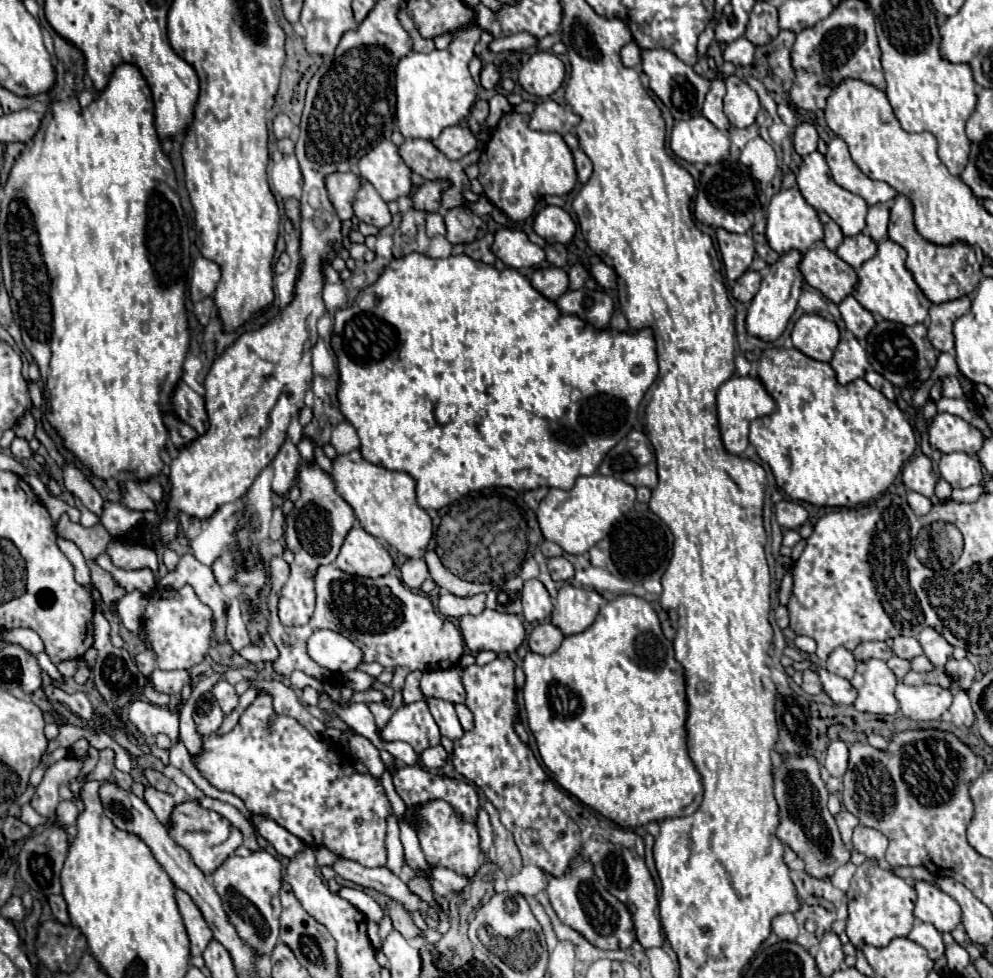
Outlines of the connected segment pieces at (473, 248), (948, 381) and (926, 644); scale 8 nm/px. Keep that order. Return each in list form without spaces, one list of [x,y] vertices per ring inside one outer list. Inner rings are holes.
[[[486,233],[484,237],[474,239],[472,243],[454,245],[452,255],[460,255],[460,253],[464,253],[464,255],[472,257],[474,261],[484,261],[484,263],[488,263],[488,265],[494,265],[494,259],[496,259],[496,257],[492,255],[490,245],[492,245],[492,233]]]
[[[946,376],[942,381],[942,395],[945,397],[962,398],[964,392],[961,384],[955,376]]]
[[[926,627],[920,635],[918,635],[918,641],[924,649],[924,655],[938,667],[938,669],[944,669],[946,661],[952,657],[952,645],[934,629]]]

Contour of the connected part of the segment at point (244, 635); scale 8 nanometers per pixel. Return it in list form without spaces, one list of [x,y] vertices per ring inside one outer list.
[[[234,599],[230,603],[230,609],[228,609],[228,643],[240,651],[248,645],[252,645],[254,641],[250,641],[248,637],[248,631],[246,631],[246,623],[244,623],[244,617],[242,617],[242,609],[240,609],[240,601]]]

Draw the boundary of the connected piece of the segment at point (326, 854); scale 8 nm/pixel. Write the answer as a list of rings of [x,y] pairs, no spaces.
[[[318,847],[316,849],[316,863],[318,863],[318,867],[330,867],[330,865],[334,865],[336,859],[338,859],[338,855],[328,851],[326,847]]]

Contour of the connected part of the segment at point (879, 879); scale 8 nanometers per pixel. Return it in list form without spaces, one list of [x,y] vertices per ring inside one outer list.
[[[866,859],[858,865],[848,889],[848,925],[846,933],[856,949],[864,945],[886,947],[894,937],[906,937],[914,925],[916,891],[890,869],[882,869],[876,859]]]

